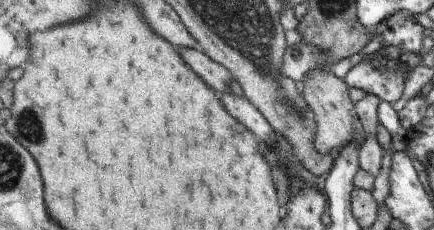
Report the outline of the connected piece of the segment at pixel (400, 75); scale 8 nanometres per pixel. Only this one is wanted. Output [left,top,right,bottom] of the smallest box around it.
[344,58,406,105]

